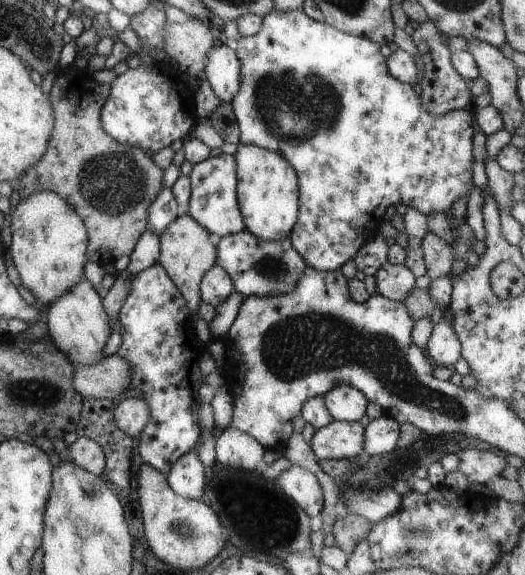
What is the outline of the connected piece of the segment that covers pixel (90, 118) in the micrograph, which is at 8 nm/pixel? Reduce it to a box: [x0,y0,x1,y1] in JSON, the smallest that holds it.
[18,64,164,268]

